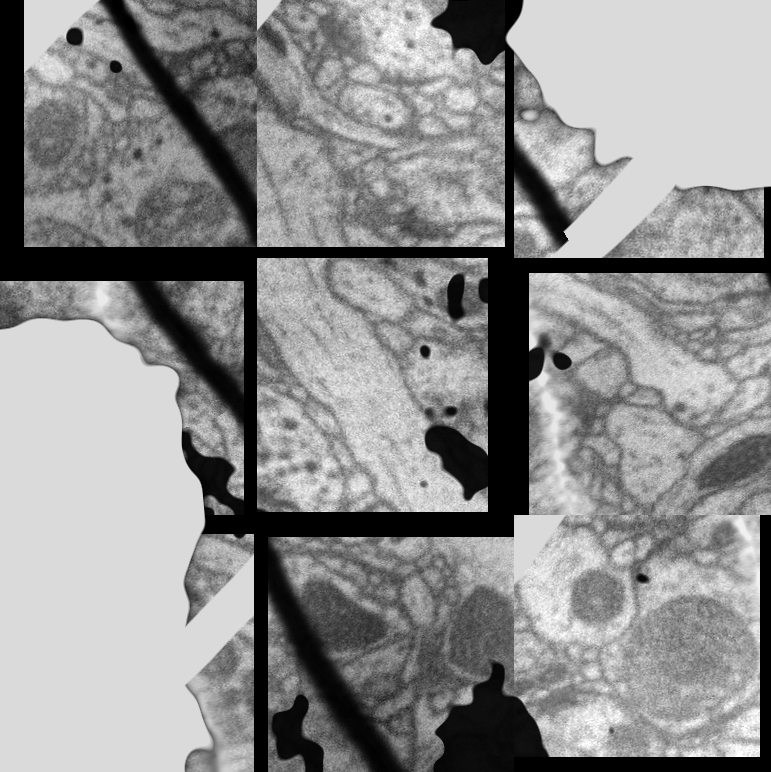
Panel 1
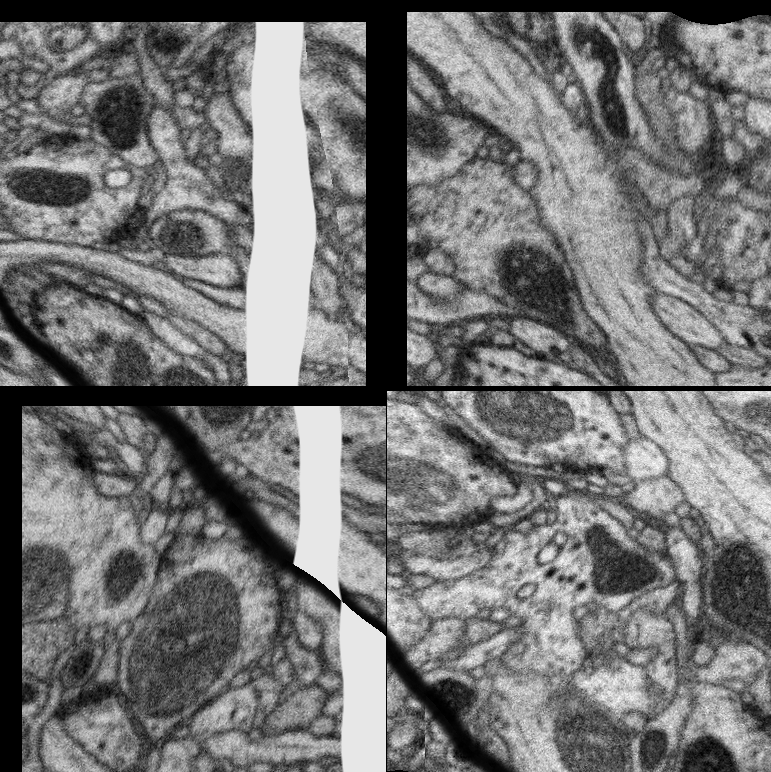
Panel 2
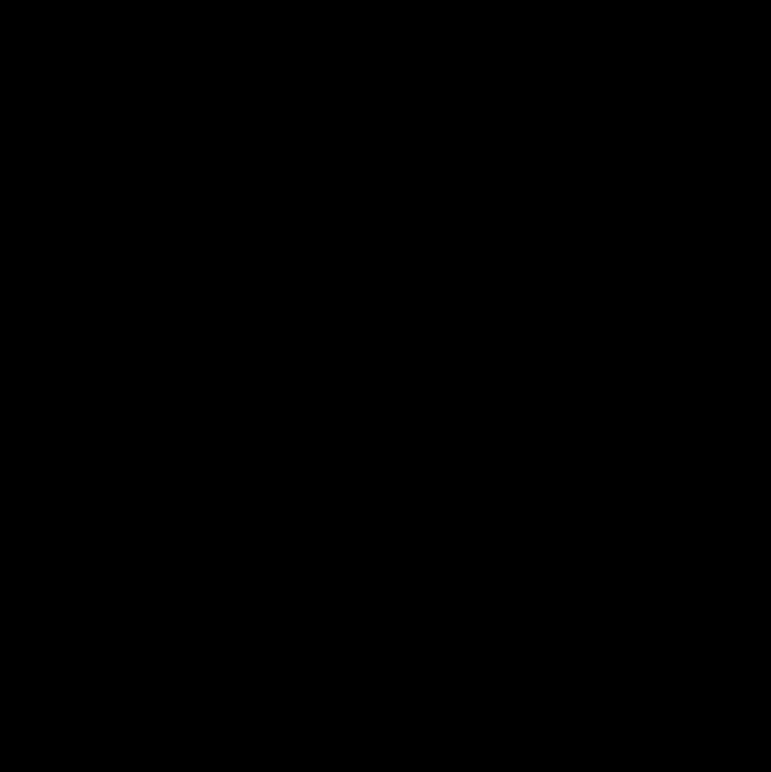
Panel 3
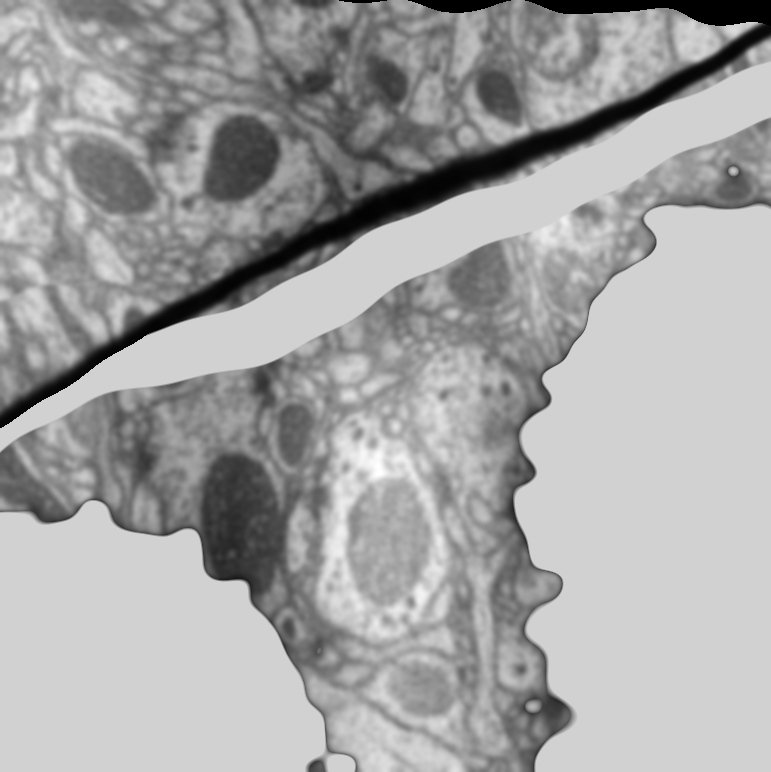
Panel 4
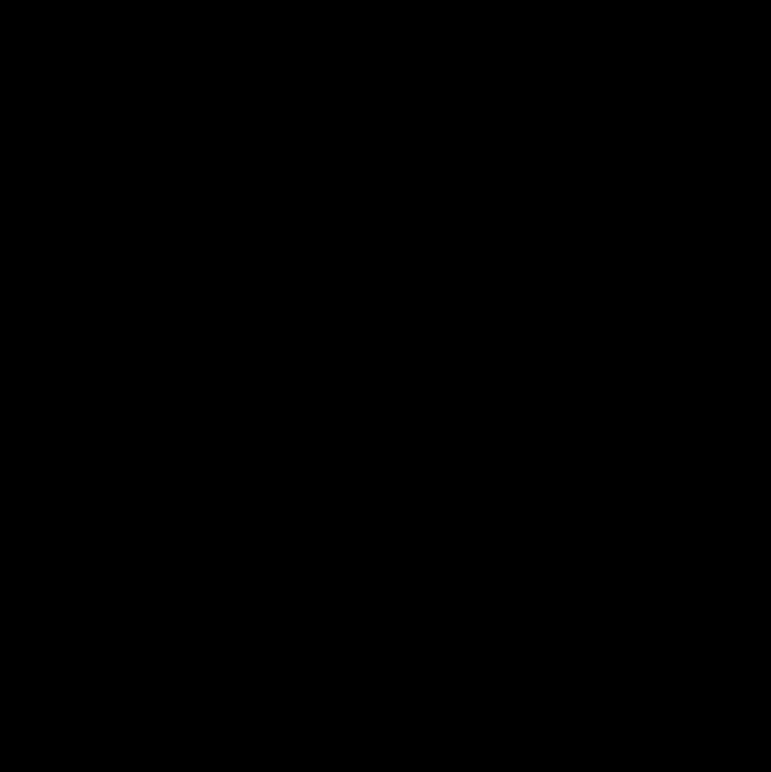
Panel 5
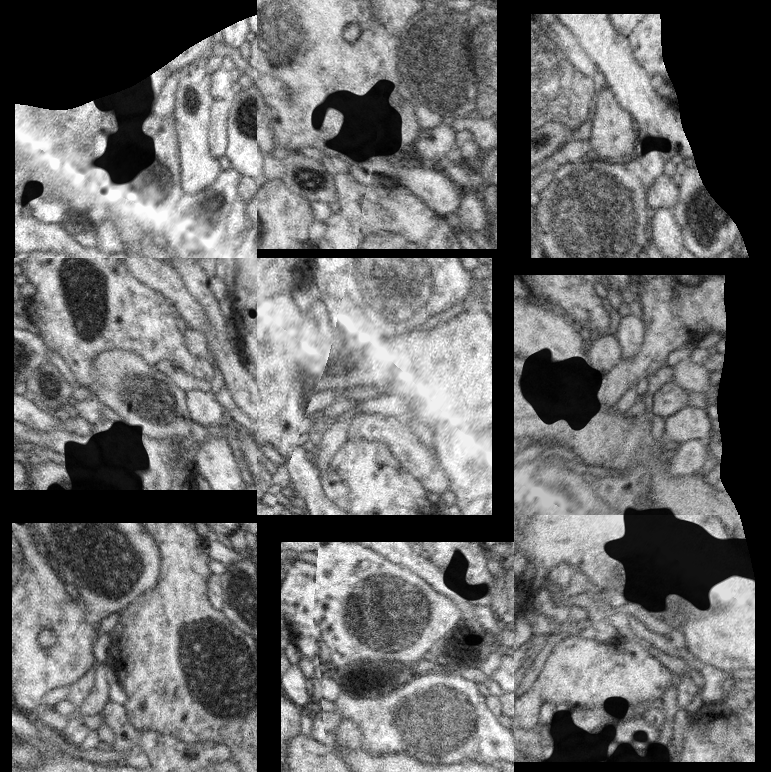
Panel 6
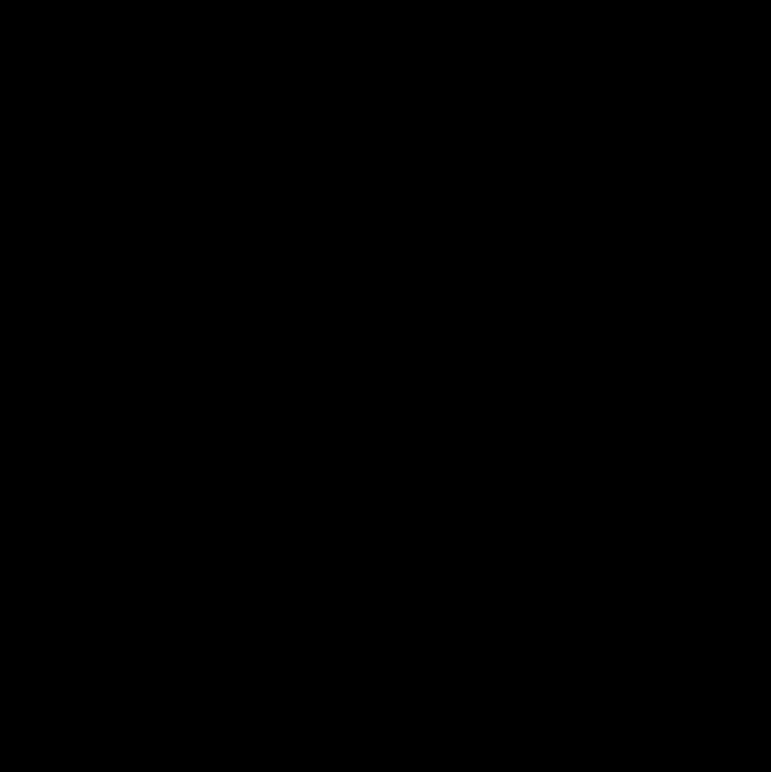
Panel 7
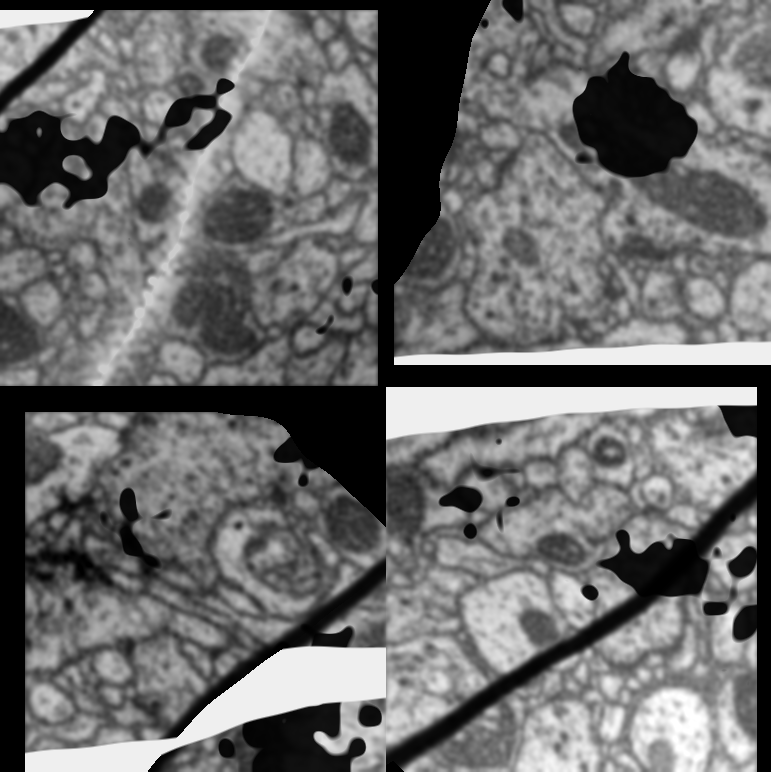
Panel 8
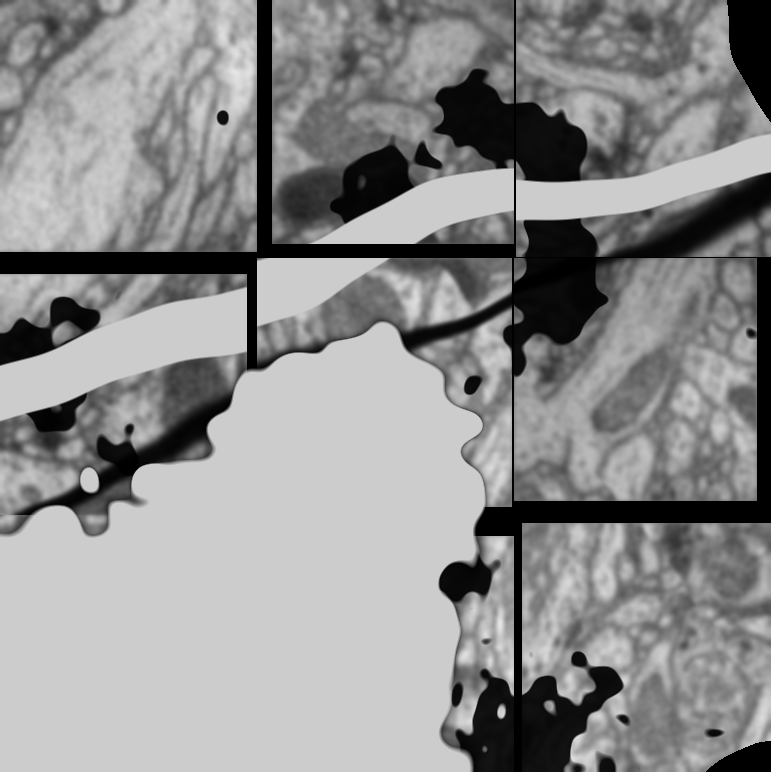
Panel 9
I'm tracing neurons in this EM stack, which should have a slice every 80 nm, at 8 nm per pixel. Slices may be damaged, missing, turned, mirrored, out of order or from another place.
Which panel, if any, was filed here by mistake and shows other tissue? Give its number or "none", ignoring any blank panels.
8

